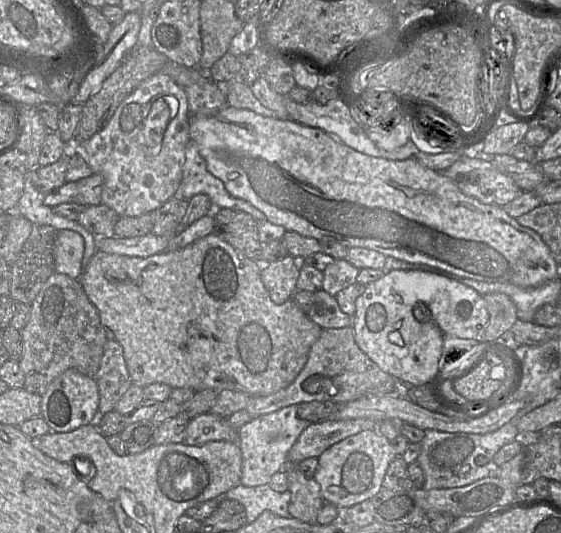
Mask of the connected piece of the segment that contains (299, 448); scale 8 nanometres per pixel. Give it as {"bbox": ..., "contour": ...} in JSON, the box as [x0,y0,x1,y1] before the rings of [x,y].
{"bbox":[288,419,377,465],"contour":[[[327,419],[310,423],[300,434],[288,454],[288,464],[296,465],[307,458],[318,458],[330,446],[364,430],[377,427],[370,419]]]}

